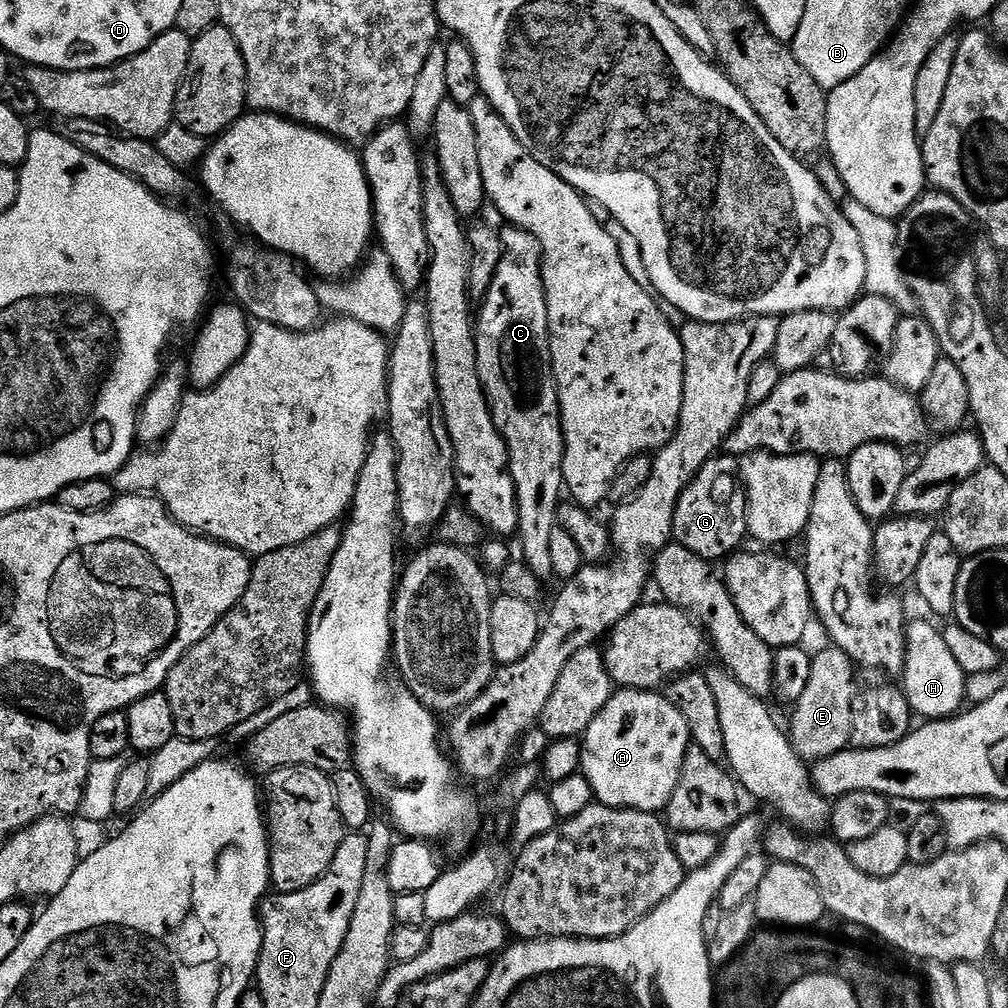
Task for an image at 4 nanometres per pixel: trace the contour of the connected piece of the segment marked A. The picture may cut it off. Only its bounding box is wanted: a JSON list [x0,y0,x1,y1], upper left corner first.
[579,688,692,814]

